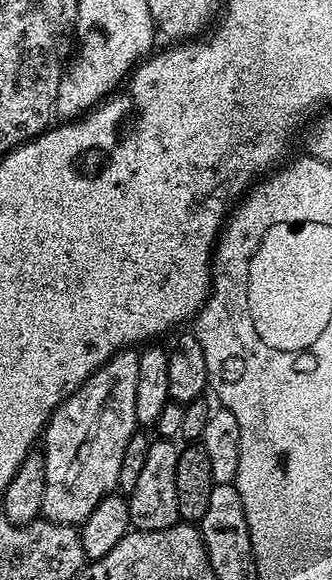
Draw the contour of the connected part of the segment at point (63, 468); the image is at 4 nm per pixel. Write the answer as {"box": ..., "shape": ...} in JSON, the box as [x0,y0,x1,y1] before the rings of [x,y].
{"box":[41,350,138,527],"shape":[[[138,350],[117,352],[51,415],[41,436],[47,482],[42,518],[70,527],[81,525],[100,501],[118,488],[125,445],[137,434],[138,364]]]}

